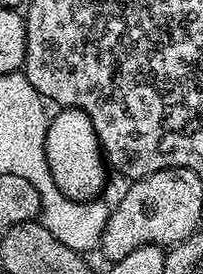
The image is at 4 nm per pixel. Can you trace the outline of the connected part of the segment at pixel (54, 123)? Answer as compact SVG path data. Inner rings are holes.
M66 107L58 110L59 114L52 116L47 123L47 134L45 135L45 155L49 163L49 171L53 175L53 183L69 199L74 201L88 202L98 198L103 189L103 184L107 181L108 166L105 164L103 149L97 139L97 131L93 131L93 123L87 115L79 109L69 109Z

